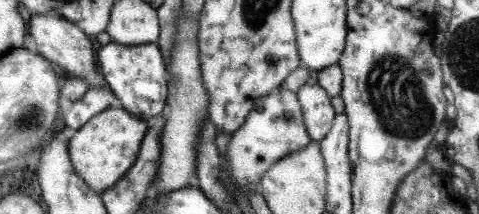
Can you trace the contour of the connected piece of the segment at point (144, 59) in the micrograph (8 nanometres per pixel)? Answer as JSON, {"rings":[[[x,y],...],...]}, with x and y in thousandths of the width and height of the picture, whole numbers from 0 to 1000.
{"rings":[[[232,192],[200,252],[207,257],[213,364],[244,458],[244,486],[290,556],[305,561],[305,575],[342,519],[355,388],[349,364],[347,276],[330,206],[276,215]]]}

